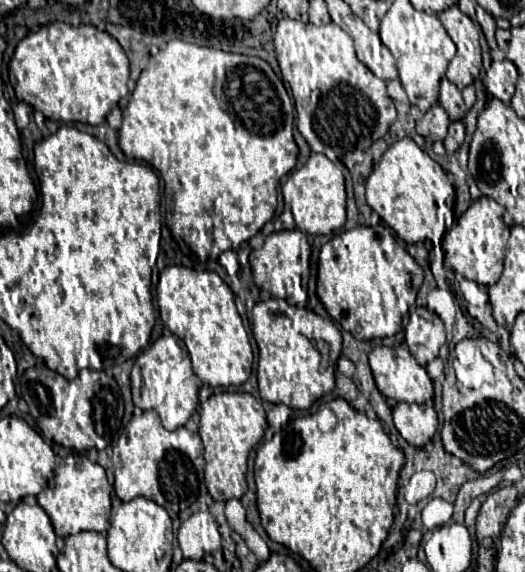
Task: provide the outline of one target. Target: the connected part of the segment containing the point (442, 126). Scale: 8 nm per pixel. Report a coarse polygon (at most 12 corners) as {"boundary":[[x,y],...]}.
{"boundary":[[439,104],[417,120],[417,134],[443,140],[449,116]]}

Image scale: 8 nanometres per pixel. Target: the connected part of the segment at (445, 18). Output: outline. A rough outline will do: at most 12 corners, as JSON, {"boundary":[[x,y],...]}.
{"boundary":[[457,6],[439,20],[457,46],[447,80],[463,90],[481,72],[479,28]]}

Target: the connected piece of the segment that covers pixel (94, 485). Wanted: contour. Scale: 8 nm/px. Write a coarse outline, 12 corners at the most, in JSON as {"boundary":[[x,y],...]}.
{"boundary":[[83,454],[37,496],[55,534],[107,532],[111,486]]}

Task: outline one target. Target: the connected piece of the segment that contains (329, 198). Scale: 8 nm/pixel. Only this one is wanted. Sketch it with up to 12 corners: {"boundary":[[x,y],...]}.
{"boundary":[[311,154],[281,188],[305,234],[345,224],[343,172]]}

